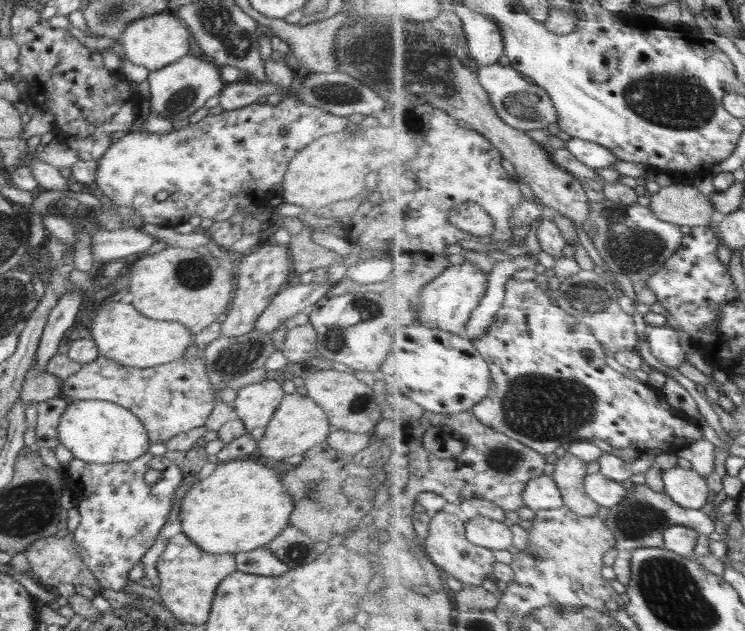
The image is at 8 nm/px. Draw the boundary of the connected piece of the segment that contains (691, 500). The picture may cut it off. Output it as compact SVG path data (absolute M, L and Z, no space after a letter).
M681 468L663 469L666 485L666 494L681 506L701 510L708 504L710 498L710 486L708 477L697 470Z

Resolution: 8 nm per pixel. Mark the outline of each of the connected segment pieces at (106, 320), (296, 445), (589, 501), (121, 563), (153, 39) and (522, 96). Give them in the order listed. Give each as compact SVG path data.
M111 301L98 308L98 314L87 333L91 333L100 357L137 369L165 365L182 357L194 339L194 335L182 323L147 318L132 303L121 301Z
M299 393L285 394L282 402L274 411L270 422L265 426L266 432L260 440L257 440L257 447L262 456L269 460L282 462L284 458L304 454L310 448L320 445L327 440L332 425L327 419L326 413L320 405L317 405L308 395Z
M568 450L556 461L555 472L552 475L562 491L567 508L584 517L598 516L602 506L586 490L585 480L589 473L585 460Z
M143 454L130 462L94 464L78 458L67 463L63 472L64 488L70 490L74 504L80 513L80 524L70 533L78 544L79 556L86 567L100 582L100 587L109 590L124 590L128 584L129 572L138 565L163 528L174 504L174 492L182 485L185 469L176 465L164 455Z
M169 10L130 22L126 30L122 32L119 43L128 61L141 68L146 68L150 73L165 68L194 51L189 28L186 28L181 19L173 17Z
M494 64L481 68L481 83L490 92L490 99L494 100L494 107L498 115L510 123L510 126L520 130L543 130L547 132L550 124L560 125L561 112L554 103L553 96L546 88L527 78L516 67Z

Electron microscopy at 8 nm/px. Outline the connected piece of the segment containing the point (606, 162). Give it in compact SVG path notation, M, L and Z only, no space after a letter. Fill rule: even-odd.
M572 137L567 144L567 149L575 154L582 162L596 170L614 168L621 160L615 152L590 140Z

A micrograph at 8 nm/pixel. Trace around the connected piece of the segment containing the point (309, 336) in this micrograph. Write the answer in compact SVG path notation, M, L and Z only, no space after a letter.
M310 323L292 325L286 331L281 351L290 363L306 364L314 356L319 356L316 346L317 334Z

